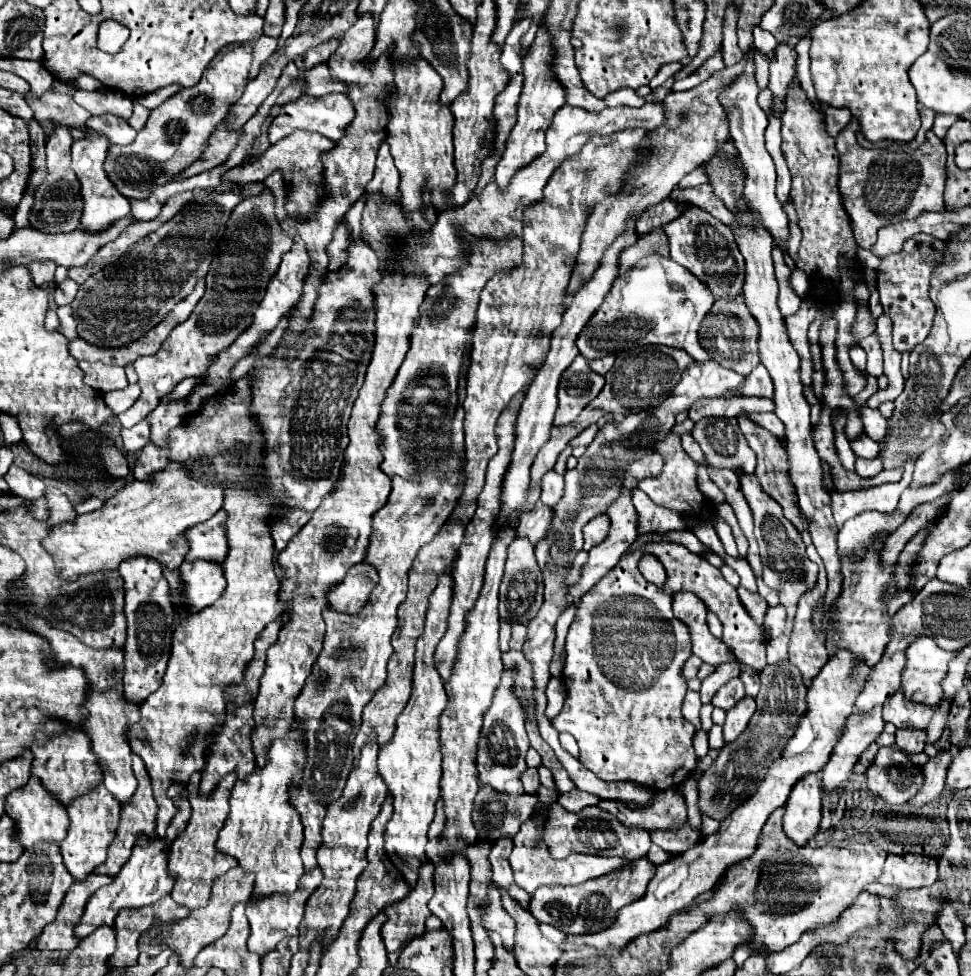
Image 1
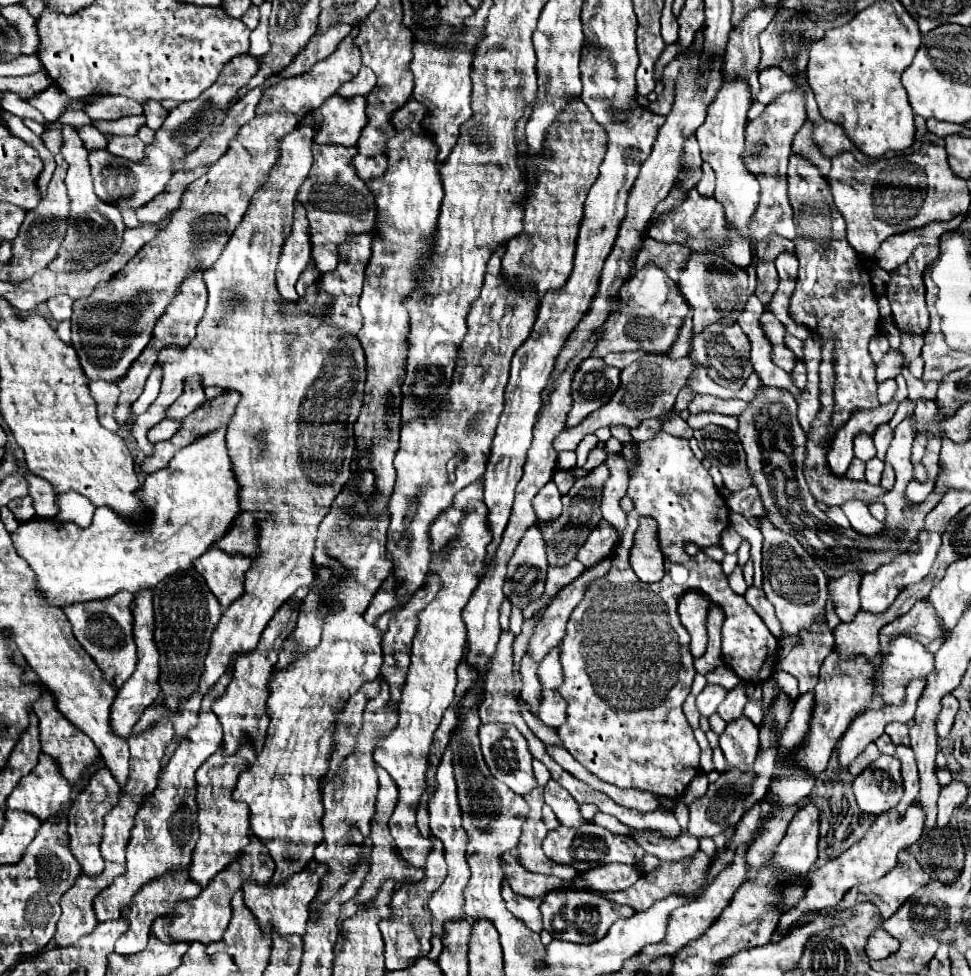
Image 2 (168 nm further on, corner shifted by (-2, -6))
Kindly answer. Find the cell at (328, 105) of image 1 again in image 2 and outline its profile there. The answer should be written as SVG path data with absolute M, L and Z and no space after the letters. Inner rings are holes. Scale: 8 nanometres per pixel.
M328 98L320 108L306 114L298 126L314 126L316 144L356 146L356 140L366 124L366 98Z

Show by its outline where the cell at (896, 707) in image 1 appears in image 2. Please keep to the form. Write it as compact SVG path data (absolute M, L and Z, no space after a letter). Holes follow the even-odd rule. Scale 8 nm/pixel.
M892 722L886 726L886 734L892 738L894 744L908 744L908 724L900 724L900 722Z

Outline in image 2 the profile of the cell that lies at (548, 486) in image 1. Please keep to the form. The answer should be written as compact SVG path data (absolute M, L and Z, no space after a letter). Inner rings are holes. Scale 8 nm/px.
M550 480L536 496L536 500L532 502L538 520L552 520L556 516L560 516L562 512L562 494L556 486L554 480Z

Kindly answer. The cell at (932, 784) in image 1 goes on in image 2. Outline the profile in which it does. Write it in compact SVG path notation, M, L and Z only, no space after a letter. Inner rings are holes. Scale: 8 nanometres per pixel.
M914 800L914 804L910 804L906 808L904 814L898 814L894 808L880 814L874 822L874 826L866 832L866 836L856 842L852 848L848 848L846 852L842 852L840 856L828 860L822 868L814 870L810 874L810 884L806 890L806 896L802 898L800 904L796 904L792 910L788 910L782 918L780 924L772 936L772 942L778 942L780 936L806 912L806 910L822 910L822 908L832 908L836 906L844 894L854 888L856 884L864 884L864 882L874 882L878 878L882 878L886 872L890 872L898 860L898 852L908 848L910 844L914 844L922 830L924 830L924 822L926 822L926 812L924 808Z

